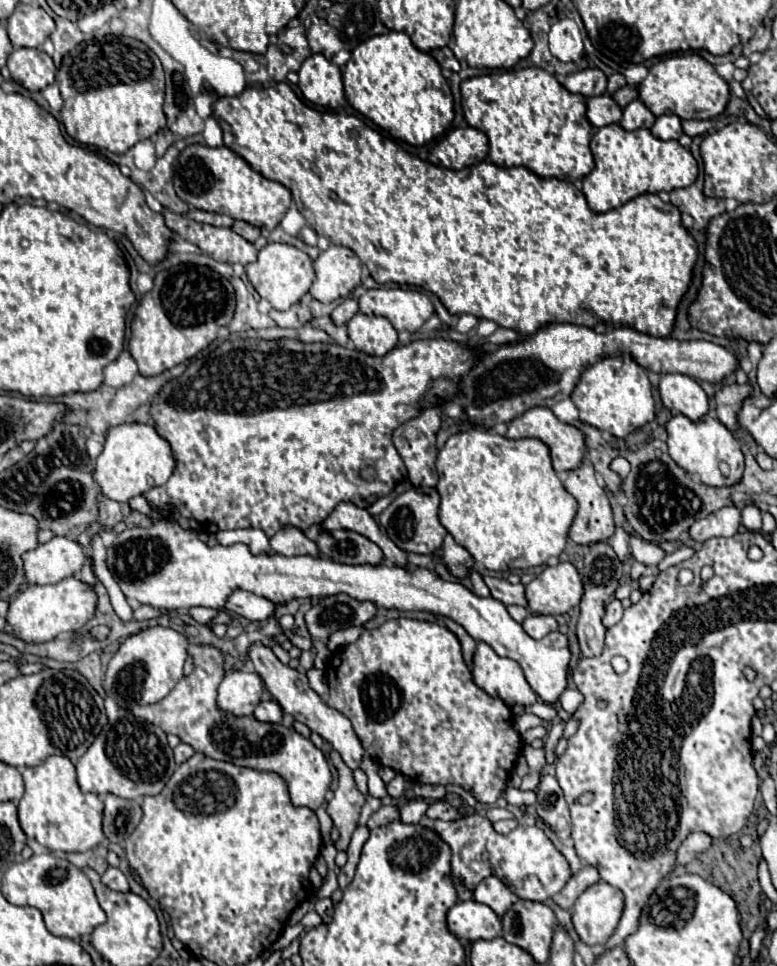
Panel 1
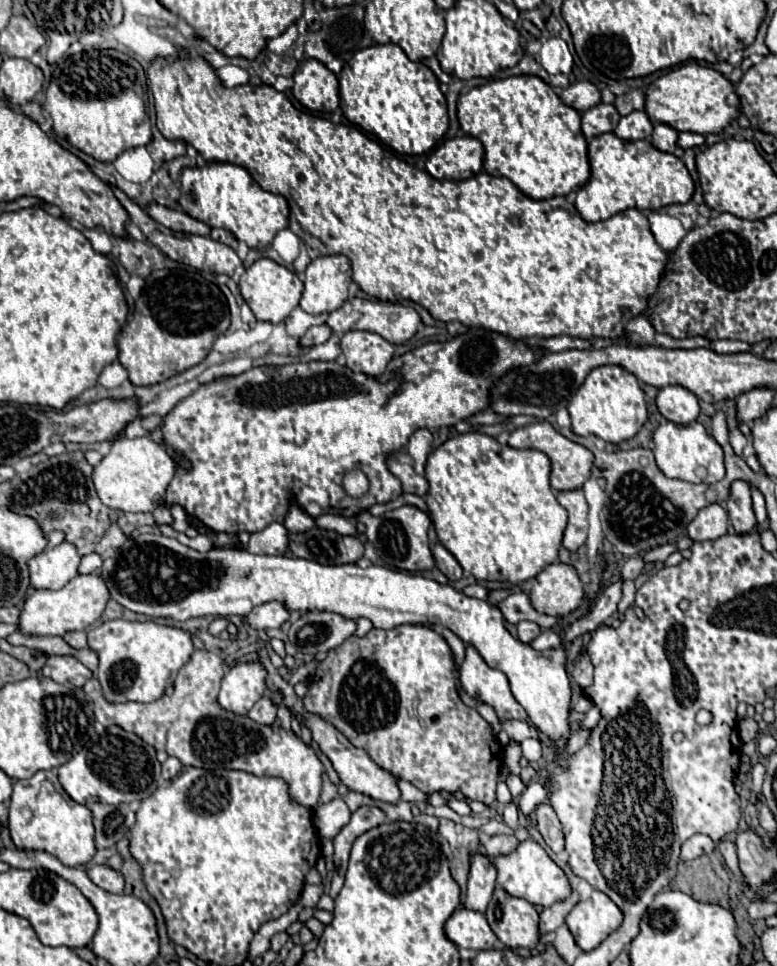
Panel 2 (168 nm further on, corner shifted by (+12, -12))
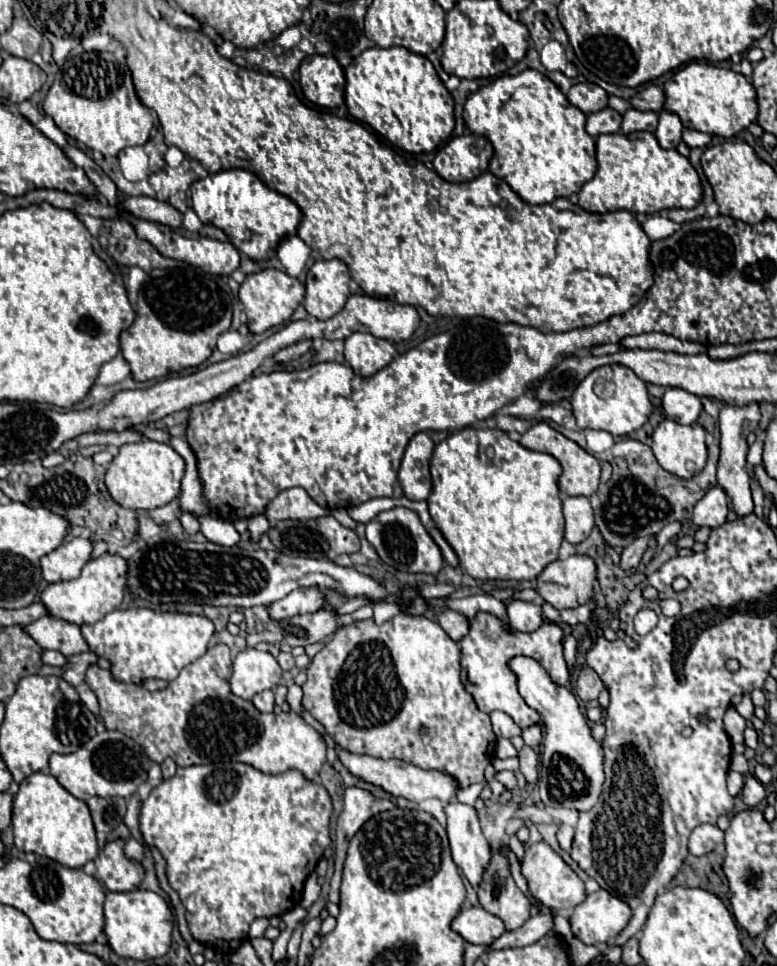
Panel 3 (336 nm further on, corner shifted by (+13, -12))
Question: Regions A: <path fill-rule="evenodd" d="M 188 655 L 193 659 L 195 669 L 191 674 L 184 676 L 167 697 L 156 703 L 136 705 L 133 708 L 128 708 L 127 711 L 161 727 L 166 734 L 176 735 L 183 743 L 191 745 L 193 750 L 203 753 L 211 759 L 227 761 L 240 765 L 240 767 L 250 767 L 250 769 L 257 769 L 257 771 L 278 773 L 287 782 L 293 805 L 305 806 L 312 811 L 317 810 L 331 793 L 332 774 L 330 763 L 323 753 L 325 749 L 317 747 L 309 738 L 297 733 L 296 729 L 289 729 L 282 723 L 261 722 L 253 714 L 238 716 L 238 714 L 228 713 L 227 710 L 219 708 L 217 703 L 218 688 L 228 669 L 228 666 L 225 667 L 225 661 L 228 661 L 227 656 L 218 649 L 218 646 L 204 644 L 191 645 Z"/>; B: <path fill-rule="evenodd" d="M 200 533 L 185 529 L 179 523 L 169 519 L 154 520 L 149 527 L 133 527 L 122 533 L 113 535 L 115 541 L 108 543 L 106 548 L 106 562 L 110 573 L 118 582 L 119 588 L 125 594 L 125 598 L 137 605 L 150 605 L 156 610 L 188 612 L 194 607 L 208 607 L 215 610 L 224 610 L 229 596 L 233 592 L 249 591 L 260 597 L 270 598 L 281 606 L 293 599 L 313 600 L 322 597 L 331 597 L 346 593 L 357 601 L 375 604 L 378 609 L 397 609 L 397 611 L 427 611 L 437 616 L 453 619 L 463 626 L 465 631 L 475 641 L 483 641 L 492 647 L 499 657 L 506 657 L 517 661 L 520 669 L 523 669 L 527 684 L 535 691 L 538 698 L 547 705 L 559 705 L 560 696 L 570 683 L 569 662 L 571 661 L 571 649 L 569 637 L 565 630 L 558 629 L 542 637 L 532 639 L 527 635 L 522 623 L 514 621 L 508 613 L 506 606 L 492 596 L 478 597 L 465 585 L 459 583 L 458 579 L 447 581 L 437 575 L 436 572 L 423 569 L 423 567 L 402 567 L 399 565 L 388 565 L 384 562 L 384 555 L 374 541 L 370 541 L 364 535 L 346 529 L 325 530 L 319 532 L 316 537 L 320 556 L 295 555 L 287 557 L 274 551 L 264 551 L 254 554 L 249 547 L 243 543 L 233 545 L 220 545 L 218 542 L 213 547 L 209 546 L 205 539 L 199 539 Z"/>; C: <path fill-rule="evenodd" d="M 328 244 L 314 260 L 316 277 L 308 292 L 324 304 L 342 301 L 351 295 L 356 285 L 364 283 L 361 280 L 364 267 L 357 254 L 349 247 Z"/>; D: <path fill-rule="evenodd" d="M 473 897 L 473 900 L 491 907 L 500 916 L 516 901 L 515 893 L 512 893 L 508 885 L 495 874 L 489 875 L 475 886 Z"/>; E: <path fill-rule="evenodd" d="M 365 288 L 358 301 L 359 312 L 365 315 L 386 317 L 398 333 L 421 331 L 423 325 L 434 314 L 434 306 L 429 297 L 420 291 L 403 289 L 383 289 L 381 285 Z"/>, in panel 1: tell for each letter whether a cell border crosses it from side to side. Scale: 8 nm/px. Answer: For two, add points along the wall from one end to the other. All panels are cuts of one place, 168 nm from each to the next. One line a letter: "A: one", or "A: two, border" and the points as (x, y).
A: one
B: two, border (321, 555), (349, 564), (376, 564), (381, 561), (383, 562)
C: one
D: one
E: one

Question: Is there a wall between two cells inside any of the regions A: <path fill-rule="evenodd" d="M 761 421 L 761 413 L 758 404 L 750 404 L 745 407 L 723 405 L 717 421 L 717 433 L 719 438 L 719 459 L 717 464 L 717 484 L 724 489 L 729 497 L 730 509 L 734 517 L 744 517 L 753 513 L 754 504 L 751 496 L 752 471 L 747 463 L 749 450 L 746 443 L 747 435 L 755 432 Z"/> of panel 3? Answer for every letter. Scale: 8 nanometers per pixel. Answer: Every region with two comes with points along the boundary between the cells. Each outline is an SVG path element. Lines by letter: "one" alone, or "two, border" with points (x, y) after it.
A: one

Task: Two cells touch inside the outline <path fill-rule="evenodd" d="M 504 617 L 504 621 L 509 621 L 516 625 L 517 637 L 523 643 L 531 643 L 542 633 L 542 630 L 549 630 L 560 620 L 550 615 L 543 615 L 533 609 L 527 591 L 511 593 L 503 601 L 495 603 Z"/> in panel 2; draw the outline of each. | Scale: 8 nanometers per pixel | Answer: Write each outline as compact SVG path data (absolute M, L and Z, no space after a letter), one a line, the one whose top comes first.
M525 590L511 593L503 601L495 603L494 607L497 607L501 611L504 621L509 621L513 625L517 625L519 621L527 620L539 625L539 628L542 630L549 630L560 621L558 618L543 615L535 611L531 605L530 597L528 597Z
M527 620L519 621L516 625L516 630L519 641L526 644L534 641L534 639L542 633L542 629L539 628L539 625Z

